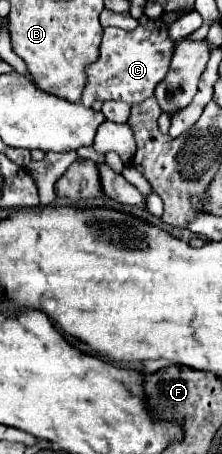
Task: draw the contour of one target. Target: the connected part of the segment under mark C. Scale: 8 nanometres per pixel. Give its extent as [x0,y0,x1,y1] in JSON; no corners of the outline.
[81,17,175,107]

